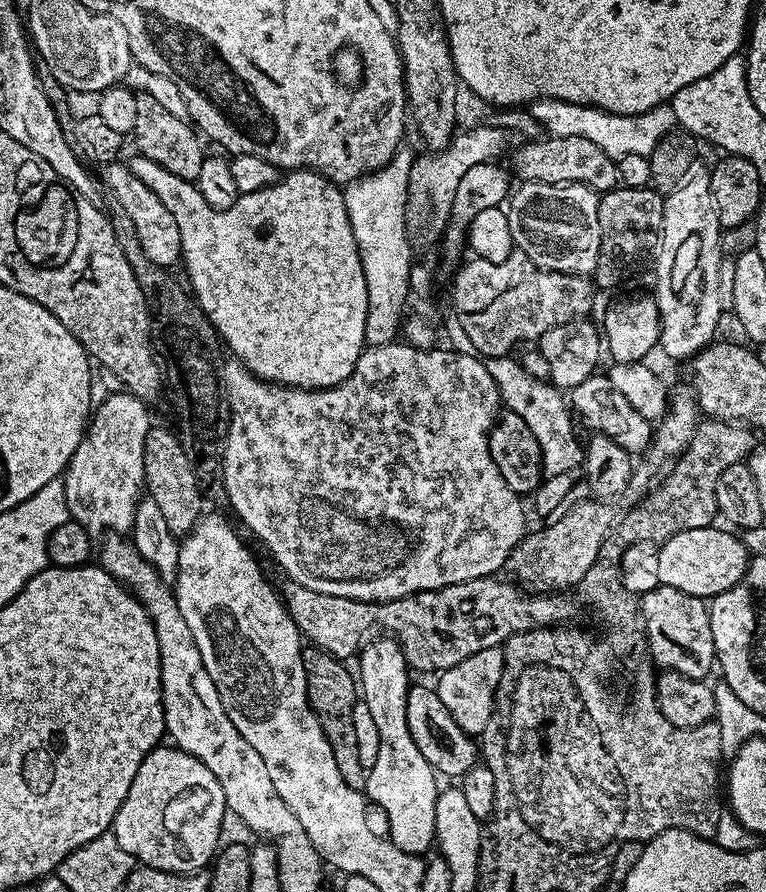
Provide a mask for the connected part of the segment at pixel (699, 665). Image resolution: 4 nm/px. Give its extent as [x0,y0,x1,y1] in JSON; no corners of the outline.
[638,585,716,680]

